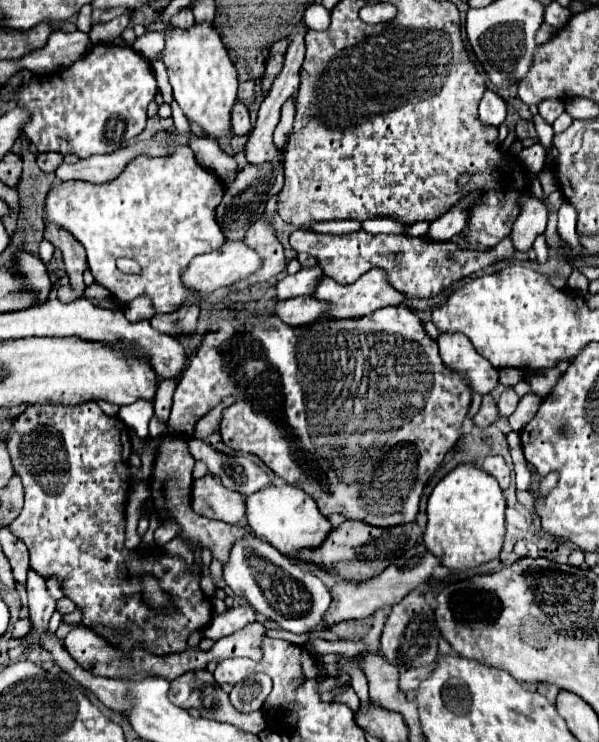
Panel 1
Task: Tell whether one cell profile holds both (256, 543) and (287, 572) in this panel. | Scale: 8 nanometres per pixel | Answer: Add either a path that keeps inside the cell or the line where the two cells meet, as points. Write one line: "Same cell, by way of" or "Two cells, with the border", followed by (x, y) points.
Same cell, by way of (287, 568)

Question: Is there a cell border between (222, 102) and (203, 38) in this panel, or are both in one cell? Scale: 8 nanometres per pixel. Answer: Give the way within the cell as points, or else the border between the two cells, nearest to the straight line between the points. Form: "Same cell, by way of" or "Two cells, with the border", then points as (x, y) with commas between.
Same cell, by way of (207, 87)

